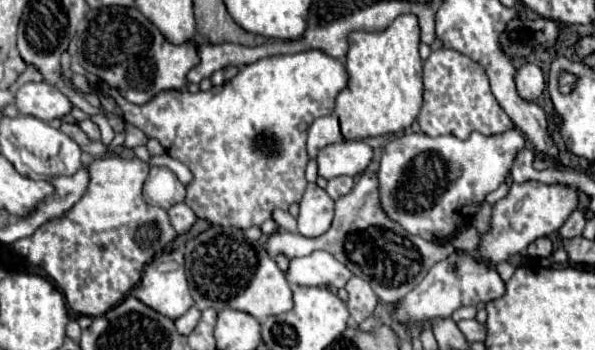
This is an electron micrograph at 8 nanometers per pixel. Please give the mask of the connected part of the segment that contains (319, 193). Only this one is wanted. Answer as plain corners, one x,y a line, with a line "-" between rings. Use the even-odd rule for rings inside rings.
309,183
299,203
301,211
297,217
299,233
305,237
319,237
329,229
333,221
333,199
317,183

